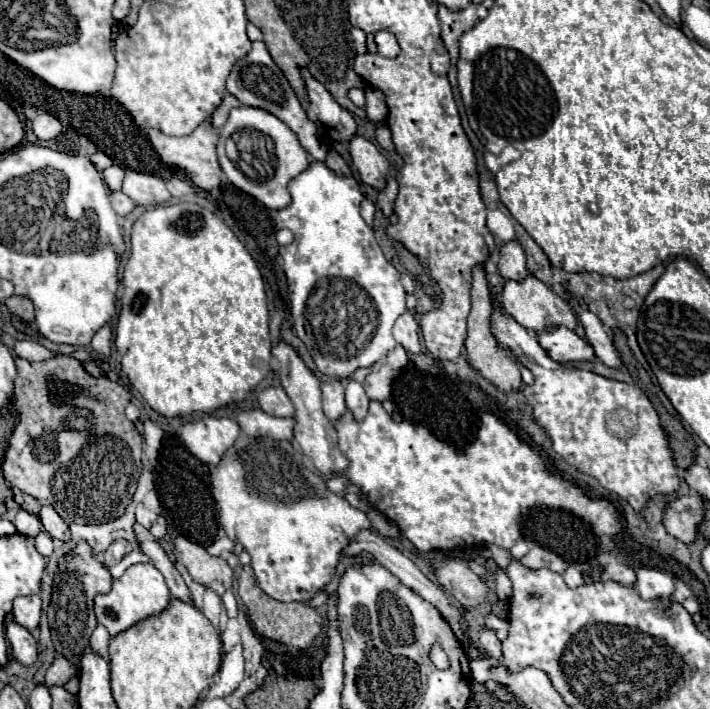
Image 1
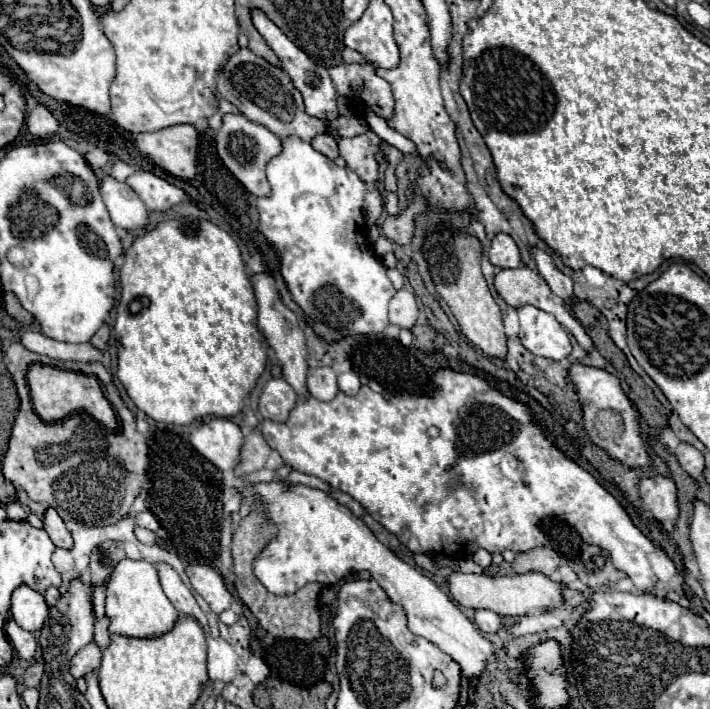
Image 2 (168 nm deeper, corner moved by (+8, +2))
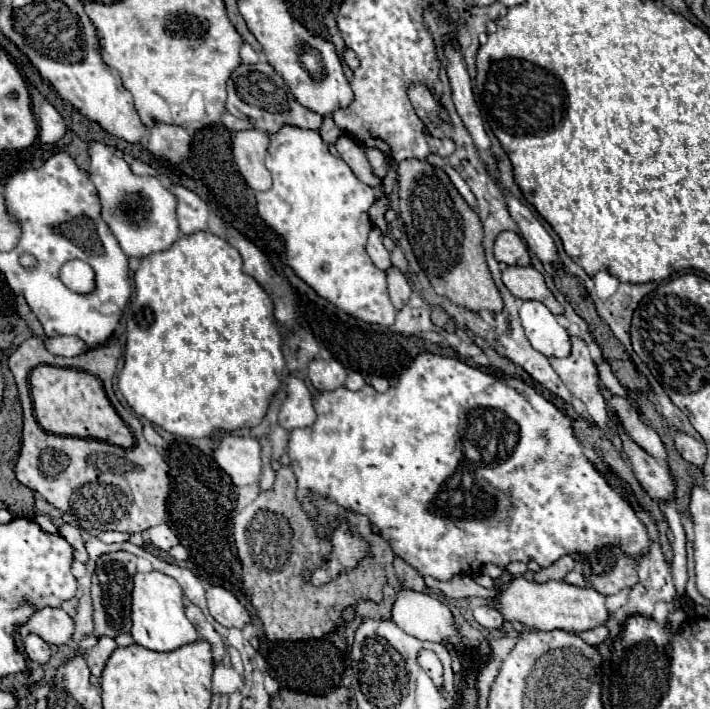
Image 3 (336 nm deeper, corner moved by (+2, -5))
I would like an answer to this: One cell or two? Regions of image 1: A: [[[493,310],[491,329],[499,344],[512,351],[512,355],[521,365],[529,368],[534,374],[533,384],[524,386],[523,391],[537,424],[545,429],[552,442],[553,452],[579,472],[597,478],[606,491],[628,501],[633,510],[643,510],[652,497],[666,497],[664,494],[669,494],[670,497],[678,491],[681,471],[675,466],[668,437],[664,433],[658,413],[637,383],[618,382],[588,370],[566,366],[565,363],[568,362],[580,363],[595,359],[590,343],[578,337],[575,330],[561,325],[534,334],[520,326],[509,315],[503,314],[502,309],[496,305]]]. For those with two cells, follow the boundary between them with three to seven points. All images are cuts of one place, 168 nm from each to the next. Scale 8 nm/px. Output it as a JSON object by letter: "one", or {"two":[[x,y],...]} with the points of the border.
{"A":{"two":[[536,334],[537,343],[545,352],[556,361],[564,363]]}}

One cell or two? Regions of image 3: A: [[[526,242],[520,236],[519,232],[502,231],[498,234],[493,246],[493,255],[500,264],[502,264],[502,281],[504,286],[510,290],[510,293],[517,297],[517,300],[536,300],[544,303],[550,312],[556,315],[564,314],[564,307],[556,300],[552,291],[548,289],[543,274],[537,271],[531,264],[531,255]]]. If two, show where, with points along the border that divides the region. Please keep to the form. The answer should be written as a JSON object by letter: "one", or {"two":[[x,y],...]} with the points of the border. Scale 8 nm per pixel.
{"A":{"two":[[531,264],[516,264],[502,265]]}}

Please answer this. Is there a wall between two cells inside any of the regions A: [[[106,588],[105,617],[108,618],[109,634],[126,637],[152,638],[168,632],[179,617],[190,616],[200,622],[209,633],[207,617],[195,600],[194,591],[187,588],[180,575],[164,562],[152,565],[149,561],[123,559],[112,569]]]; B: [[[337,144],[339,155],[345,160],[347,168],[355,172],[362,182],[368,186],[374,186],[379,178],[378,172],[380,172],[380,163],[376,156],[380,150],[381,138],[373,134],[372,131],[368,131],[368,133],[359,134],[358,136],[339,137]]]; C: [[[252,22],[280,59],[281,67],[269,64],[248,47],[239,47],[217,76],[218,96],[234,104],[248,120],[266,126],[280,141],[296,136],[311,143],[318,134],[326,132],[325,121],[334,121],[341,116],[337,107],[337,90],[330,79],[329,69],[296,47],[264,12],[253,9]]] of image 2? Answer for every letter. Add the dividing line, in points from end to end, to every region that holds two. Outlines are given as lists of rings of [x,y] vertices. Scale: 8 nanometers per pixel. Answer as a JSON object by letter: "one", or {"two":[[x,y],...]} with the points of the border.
{"A":{"two":[[155,565],[161,590],[182,615]]},"B":"one","C":{"two":[[281,66],[299,92],[304,110],[324,121]]}}

